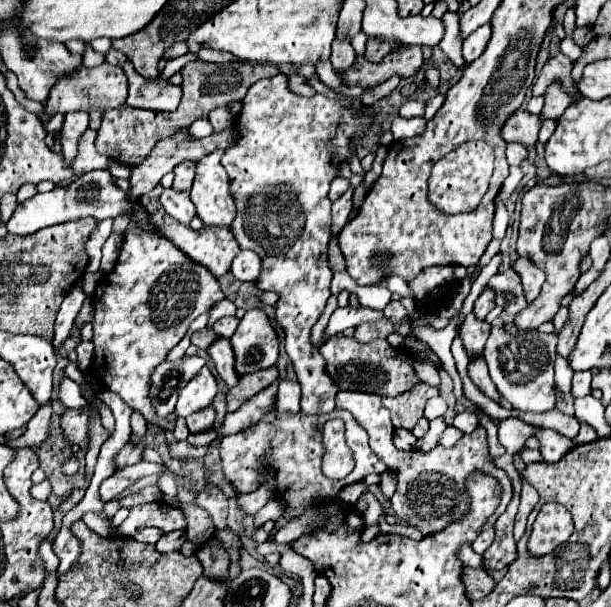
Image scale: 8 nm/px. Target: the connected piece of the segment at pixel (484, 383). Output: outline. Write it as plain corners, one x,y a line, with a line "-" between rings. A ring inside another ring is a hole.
481,354
479,358
471,358
467,372
469,372
469,378
475,382
475,386
477,386
483,394
487,394
487,396
493,398
495,402
499,402
501,396
499,396
499,392
495,390
495,384
493,384
491,378
489,378
489,370
487,370
487,362
485,362
483,354

